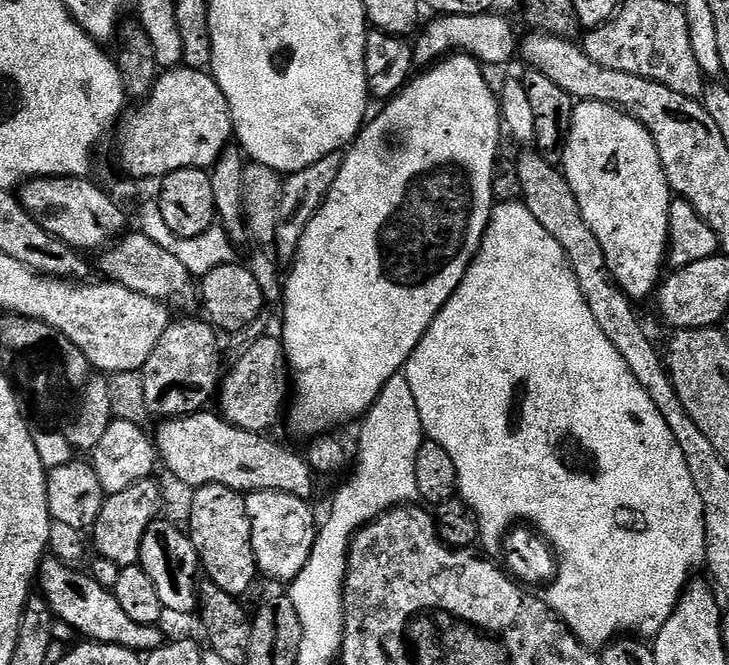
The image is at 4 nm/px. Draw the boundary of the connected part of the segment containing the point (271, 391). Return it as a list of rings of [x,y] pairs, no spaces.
[[[279,335],[260,336],[236,361],[232,369],[223,373],[220,387],[218,389],[218,404],[220,400],[219,415],[223,416],[227,424],[238,426],[247,432],[259,432],[261,434],[271,433],[271,428],[280,420],[280,411],[285,411],[284,384],[286,388],[286,353]]]

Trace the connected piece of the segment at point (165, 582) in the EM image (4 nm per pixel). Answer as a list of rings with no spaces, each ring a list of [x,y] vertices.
[[[165,518],[153,520],[140,543],[138,567],[146,570],[150,582],[154,582],[165,613],[177,612],[178,615],[184,616],[187,612],[192,614],[197,611],[198,577],[202,569],[196,548],[192,544],[192,537],[183,527],[174,525]]]

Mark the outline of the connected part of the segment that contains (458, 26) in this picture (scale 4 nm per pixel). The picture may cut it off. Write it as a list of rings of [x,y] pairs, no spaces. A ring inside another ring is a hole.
[[[483,12],[477,16],[437,15],[428,25],[415,33],[412,44],[412,63],[417,69],[427,70],[445,56],[464,53],[476,57],[481,65],[508,64],[518,56],[518,36],[516,28],[504,16]],[[425,27],[425,28],[424,28]],[[424,28],[424,29],[423,29]],[[416,39],[416,40],[415,40]]]

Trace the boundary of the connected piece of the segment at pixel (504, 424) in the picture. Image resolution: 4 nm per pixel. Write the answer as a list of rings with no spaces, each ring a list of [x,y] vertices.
[[[497,203],[493,207],[492,217],[484,231],[484,240],[472,265],[466,270],[458,290],[454,290],[446,306],[442,306],[434,322],[430,322],[418,346],[414,346],[402,374],[406,382],[410,382],[414,402],[418,402],[418,414],[422,418],[425,437],[438,442],[438,446],[442,446],[442,450],[446,450],[446,454],[450,454],[454,461],[459,499],[471,508],[480,523],[479,543],[499,549],[506,533],[513,526],[527,522],[535,528],[552,545],[558,561],[556,579],[546,588],[548,606],[589,648],[603,649],[621,634],[635,634],[640,638],[657,636],[671,618],[680,595],[688,587],[693,575],[691,572],[699,564],[701,567],[705,563],[702,498],[698,490],[694,490],[690,466],[686,466],[686,458],[682,458],[682,450],[678,450],[678,442],[674,442],[674,434],[670,434],[666,418],[658,414],[658,406],[654,406],[654,402],[650,402],[650,394],[638,386],[638,378],[630,374],[630,366],[626,366],[622,354],[614,350],[614,342],[610,342],[610,338],[602,334],[598,322],[594,322],[594,314],[590,314],[590,306],[586,306],[586,298],[582,298],[578,278],[574,278],[574,270],[562,246],[554,242],[554,237],[542,227],[538,218],[534,218],[534,214],[530,214],[525,204]]]

